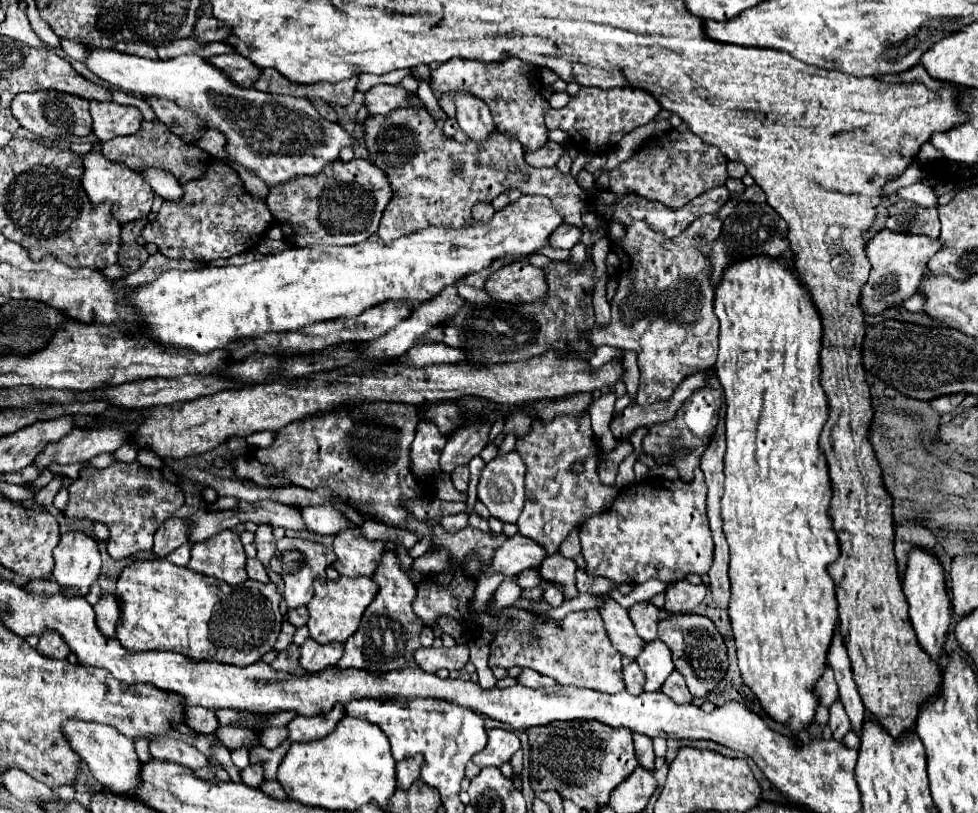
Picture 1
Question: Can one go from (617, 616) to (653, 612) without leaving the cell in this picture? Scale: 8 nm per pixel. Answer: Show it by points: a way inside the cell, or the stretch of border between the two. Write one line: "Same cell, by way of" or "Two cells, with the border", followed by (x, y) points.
Two cells, with the border (628, 609), (630, 618), (634, 623), (634, 628), (636, 629), (638, 636), (640, 636), (642, 640), (645, 640), (645, 642)

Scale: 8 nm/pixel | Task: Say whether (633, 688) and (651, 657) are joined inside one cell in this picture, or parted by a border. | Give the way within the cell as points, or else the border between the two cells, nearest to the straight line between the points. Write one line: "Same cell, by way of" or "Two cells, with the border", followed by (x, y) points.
Two cells, with the border (635, 661), (638, 663), (638, 666), (640, 666), (640, 668), (644, 671), (645, 691)

